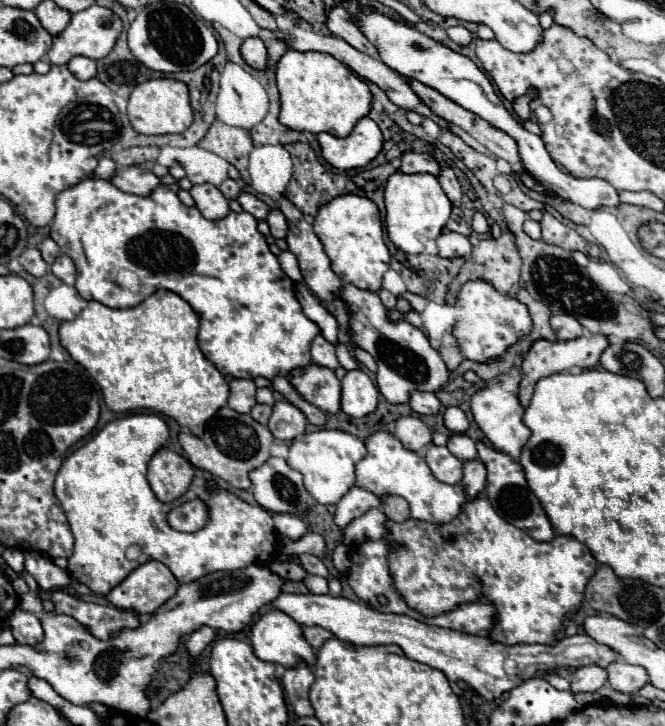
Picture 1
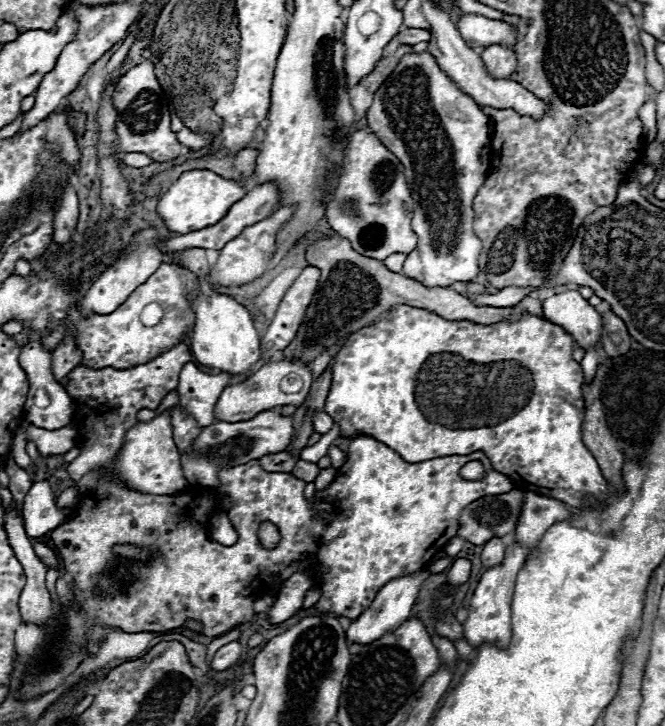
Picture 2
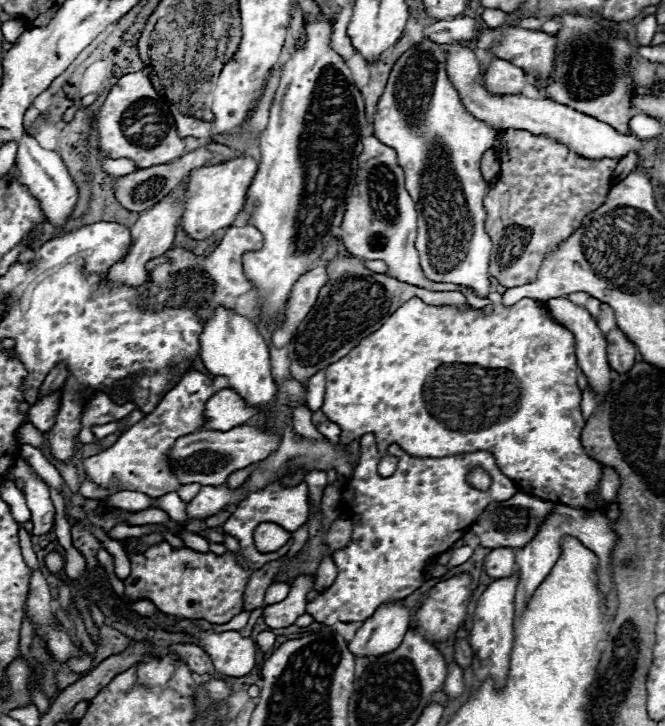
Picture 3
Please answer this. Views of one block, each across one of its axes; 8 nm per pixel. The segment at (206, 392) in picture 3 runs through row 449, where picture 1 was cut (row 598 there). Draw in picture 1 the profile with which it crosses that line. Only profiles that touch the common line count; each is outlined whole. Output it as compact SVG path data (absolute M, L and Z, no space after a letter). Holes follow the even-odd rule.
M146 562L128 574L112 592L108 600L116 608L134 610L140 616L154 614L178 588L176 578L162 562Z

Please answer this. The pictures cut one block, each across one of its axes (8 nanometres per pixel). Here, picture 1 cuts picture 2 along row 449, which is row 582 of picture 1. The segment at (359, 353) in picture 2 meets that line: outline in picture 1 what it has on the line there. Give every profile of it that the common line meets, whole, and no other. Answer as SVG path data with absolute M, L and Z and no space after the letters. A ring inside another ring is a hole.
M474 498L474 500L464 502L462 504L462 512L452 522L448 522L448 524L426 524L422 520L408 518L402 524L400 522L394 522L394 520L386 520L386 528L388 528L386 540L396 540L396 544L398 544L396 548L390 550L390 556L388 556L390 576L394 580L396 592L406 600L406 604L410 604L410 608L414 608L416 612L420 612L422 616L438 616L442 612L450 612L450 608L458 608L458 604L486 600L486 602L490 602L496 608L494 626L492 626L488 638L494 640L494 642L500 642L500 644L510 644L510 646L514 646L514 644L556 644L558 640L564 638L565 623L580 608L580 604L584 600L584 586L586 586L586 582L590 580L590 576L598 568L598 562L594 560L592 552L586 548L586 544L578 542L574 536L560 536L558 534L550 542L538 542L538 540L530 538L526 532L522 532L522 530L514 528L512 524L508 524L506 520L502 520L494 512L494 508L490 506L490 502L486 498Z

